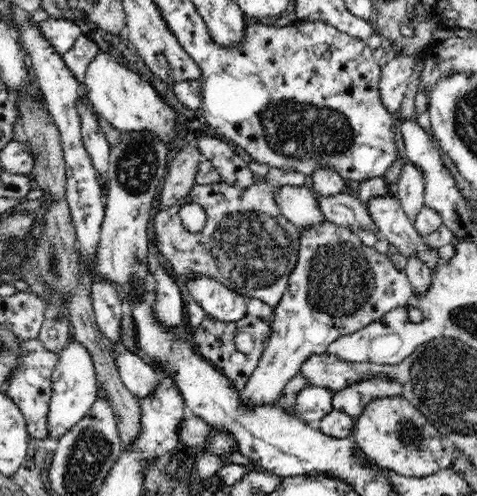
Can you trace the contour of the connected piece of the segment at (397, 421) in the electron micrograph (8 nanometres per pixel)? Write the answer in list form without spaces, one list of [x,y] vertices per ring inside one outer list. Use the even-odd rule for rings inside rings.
[[[402,395],[376,398],[366,404],[363,414],[357,416],[355,422],[351,439],[377,466],[384,466],[402,476],[422,478],[453,464],[456,446]]]

